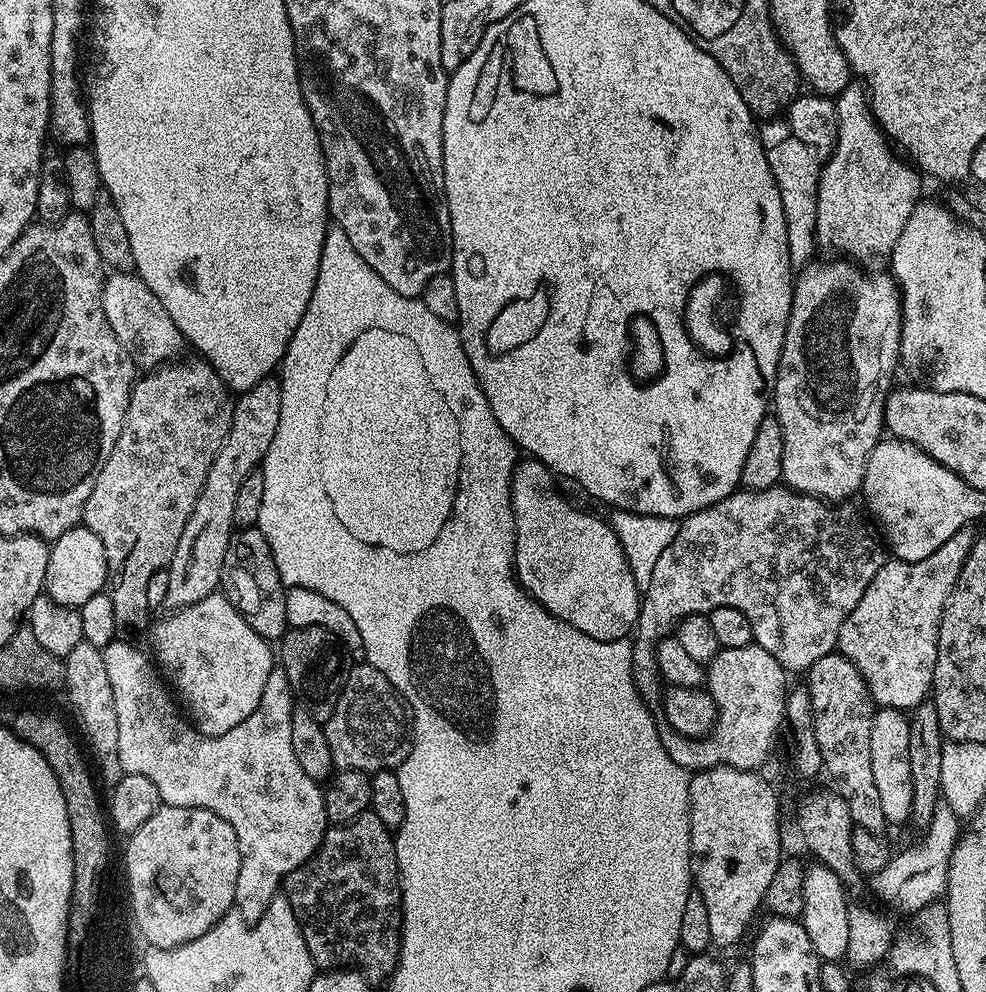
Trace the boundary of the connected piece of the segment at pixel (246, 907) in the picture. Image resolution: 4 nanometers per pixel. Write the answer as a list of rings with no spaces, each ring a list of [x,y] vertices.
[[[119,638],[111,639],[102,648],[102,651],[104,653],[104,661],[106,662],[106,675],[110,678],[110,690],[114,690],[114,710],[118,710],[118,762],[120,763],[121,769],[127,774],[142,774],[142,778],[150,778],[150,782],[154,782],[154,786],[158,786],[158,794],[160,795],[161,801],[167,807],[205,808],[214,814],[218,814],[218,818],[230,822],[230,826],[234,826],[234,834],[238,838],[238,850],[240,851],[240,869],[238,870],[238,886],[236,887],[234,908],[235,911],[240,913],[240,917],[245,922],[254,924],[262,918],[262,914],[266,913],[267,907],[270,906],[272,899],[281,891],[284,877],[290,875],[298,866],[302,866],[302,862],[306,862],[316,853],[324,837],[324,832],[330,826],[321,785],[317,781],[312,780],[310,774],[306,774],[306,770],[302,770],[302,766],[298,766],[298,754],[294,754],[294,746],[290,743],[290,726],[292,725],[292,713],[294,711],[294,697],[292,687],[286,678],[283,667],[273,667],[270,678],[266,682],[266,690],[262,690],[262,702],[258,702],[258,710],[254,710],[254,714],[250,714],[250,718],[246,718],[246,722],[238,722],[238,726],[234,726],[234,730],[230,730],[221,736],[203,736],[182,715],[173,693],[166,687],[157,665],[150,659],[147,651],[145,651],[146,653],[139,652],[134,645],[127,644],[126,641],[119,640]]]

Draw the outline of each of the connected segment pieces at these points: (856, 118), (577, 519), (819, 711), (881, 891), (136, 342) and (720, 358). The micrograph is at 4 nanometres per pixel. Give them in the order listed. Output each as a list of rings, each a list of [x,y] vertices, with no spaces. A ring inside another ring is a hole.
[[[858,80],[851,81],[835,97],[838,114],[838,138],[835,150],[821,165],[816,206],[816,239],[822,249],[838,250],[851,259],[865,262],[870,258],[887,257],[898,240],[916,203],[921,199],[921,173],[907,163],[902,164],[893,154],[893,147],[872,116],[867,89]]]
[[[524,458],[517,463],[516,468],[512,472],[512,513],[514,514],[514,522],[516,523],[516,549],[512,558],[512,567],[516,574],[516,580],[520,583],[521,588],[528,593],[532,599],[538,601],[551,616],[566,622],[569,626],[577,628],[582,634],[588,635],[590,638],[598,638],[599,640],[622,640],[625,639],[635,629],[636,619],[640,613],[640,602],[642,599],[641,585],[636,582],[636,575],[632,572],[632,566],[629,564],[626,554],[622,550],[622,542],[616,536],[611,523],[607,519],[599,520],[596,516],[591,516],[588,512],[583,512],[580,508],[575,508],[568,500],[563,500],[558,493],[552,489],[553,473],[540,460]]]
[[[839,650],[826,654],[826,658],[818,658],[818,662],[814,662],[806,670],[807,676],[806,687],[812,707],[812,729],[818,742],[818,750],[822,754],[823,771],[828,771],[828,776],[832,779],[831,787],[850,809],[853,825],[871,832],[883,833],[889,827],[889,823],[886,814],[882,814],[882,802],[874,783],[874,769],[870,763],[870,726],[874,722],[878,708],[872,695],[868,693],[866,682],[862,674],[858,674],[854,662],[850,662],[850,658],[846,658]]]
[[[947,806],[937,807],[932,819],[927,822],[928,837],[924,840],[924,848],[904,848],[897,851],[892,860],[876,876],[871,877],[872,888],[888,904],[901,908],[907,914],[915,914],[918,910],[925,908],[928,904],[935,904],[945,895],[946,881],[948,878],[948,863],[952,857],[952,851],[956,841],[960,839],[962,831],[962,820],[955,815]]]
[[[112,272],[104,277],[104,289],[102,290],[102,308],[106,310],[106,322],[110,322],[110,330],[122,342],[122,346],[132,355],[132,363],[144,370],[151,370],[161,364],[175,361],[176,356],[183,348],[186,348],[184,335],[174,326],[174,318],[166,314],[166,306],[158,302],[158,294],[146,286],[146,282],[136,272]]]
[[[708,268],[708,272],[700,272],[692,284],[688,284],[688,292],[684,292],[684,304],[680,304],[680,328],[684,332],[684,340],[688,340],[692,352],[711,364],[728,364],[732,356],[740,352],[740,316],[744,313],[744,288],[740,288],[740,280],[732,276],[732,272],[724,272],[724,268]]]

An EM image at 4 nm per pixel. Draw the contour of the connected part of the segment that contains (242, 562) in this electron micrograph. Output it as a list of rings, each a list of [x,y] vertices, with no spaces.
[[[259,527],[233,531],[230,546],[226,546],[226,562],[222,562],[220,579],[223,595],[239,610],[242,618],[263,640],[276,642],[288,631],[286,618],[286,585],[278,574],[270,542],[260,533]]]

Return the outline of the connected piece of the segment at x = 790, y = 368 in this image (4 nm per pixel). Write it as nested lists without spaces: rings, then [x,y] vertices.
[[[836,258],[840,260],[828,260],[825,264],[811,262],[799,269],[792,286],[792,309],[788,315],[786,326],[786,338],[782,346],[780,361],[776,367],[776,378],[770,388],[770,400],[774,405],[774,415],[782,426],[782,474],[781,481],[787,487],[801,492],[807,496],[813,496],[819,500],[829,502],[848,502],[851,496],[861,491],[864,487],[864,475],[866,474],[866,458],[870,458],[870,450],[880,443],[884,426],[884,403],[888,401],[888,394],[894,387],[892,379],[896,376],[896,366],[901,363],[899,340],[900,324],[903,321],[901,312],[900,289],[896,281],[887,271],[863,272],[859,263],[848,258]]]

